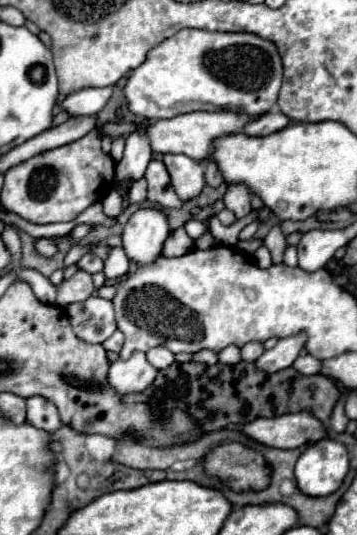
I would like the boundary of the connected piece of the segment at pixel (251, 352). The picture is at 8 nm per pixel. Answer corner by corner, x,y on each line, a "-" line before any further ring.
246,343
246,345
242,347
242,361
252,363
252,361
256,361
262,353
264,353
262,343

